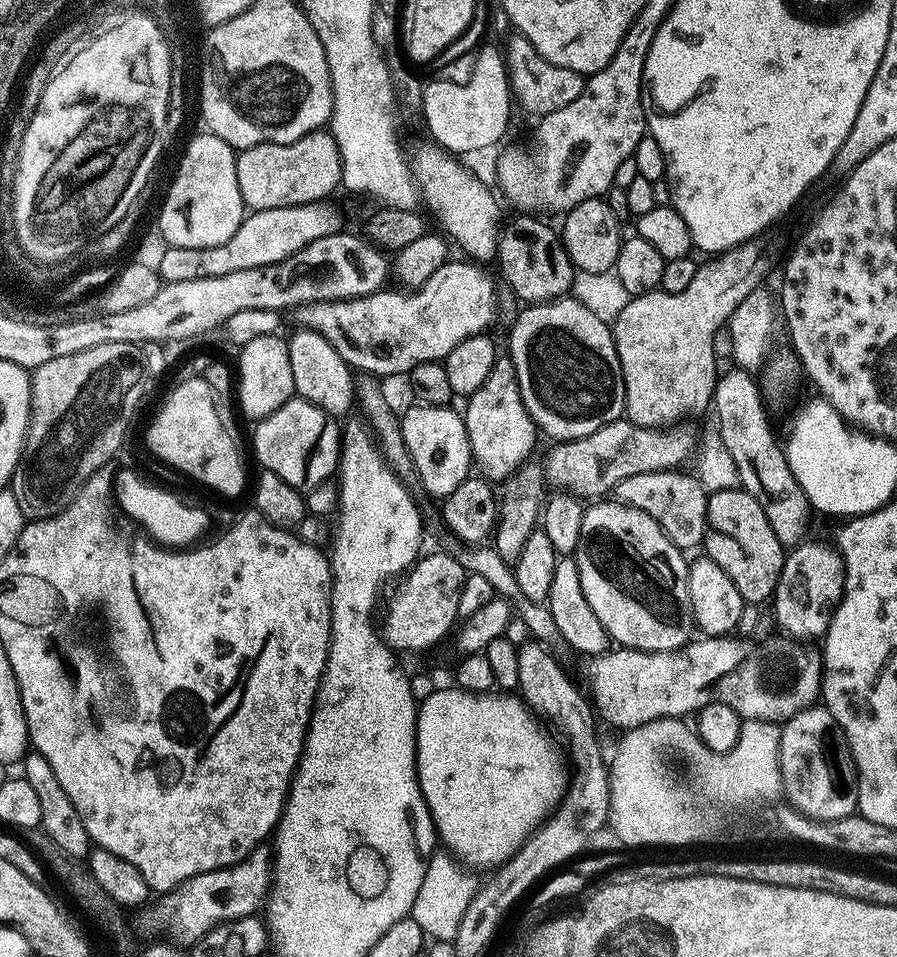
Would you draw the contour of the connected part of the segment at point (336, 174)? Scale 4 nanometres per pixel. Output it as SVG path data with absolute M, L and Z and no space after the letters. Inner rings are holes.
M317 130L289 144L255 144L236 157L238 186L245 209L257 212L295 204L314 204L328 198L340 178L340 147L331 131Z

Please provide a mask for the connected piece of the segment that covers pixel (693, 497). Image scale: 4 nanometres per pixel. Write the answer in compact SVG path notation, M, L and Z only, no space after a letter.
M684 470L645 472L622 478L614 487L614 496L621 504L642 510L660 524L660 528L673 540L676 547L689 550L703 545L706 530L706 506L709 493L695 475L687 476Z

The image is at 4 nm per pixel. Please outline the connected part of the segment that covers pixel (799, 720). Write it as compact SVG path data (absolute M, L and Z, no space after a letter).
M823 706L804 708L790 719L783 721L780 730L780 782L783 795L788 795L787 803L795 808L797 812L803 813L815 820L837 820L853 815L857 811L855 791L843 792L832 768L828 765L827 754L828 744L832 740L831 732L837 731L836 719L830 714L830 710Z

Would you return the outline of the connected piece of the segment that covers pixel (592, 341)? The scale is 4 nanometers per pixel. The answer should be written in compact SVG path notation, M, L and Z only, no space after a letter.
M571 295L546 300L543 304L534 304L523 310L525 312L512 324L507 355L516 371L522 402L537 429L543 435L545 432L553 436L556 442L581 440L594 434L594 430L621 419L625 415L624 375L612 328Z

